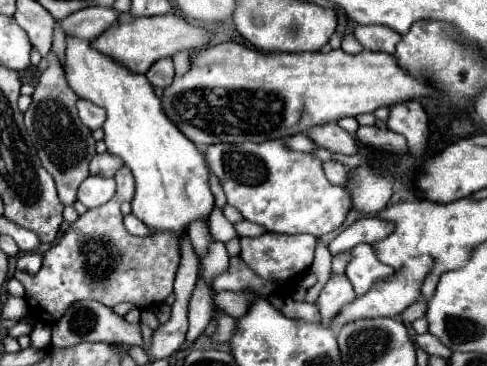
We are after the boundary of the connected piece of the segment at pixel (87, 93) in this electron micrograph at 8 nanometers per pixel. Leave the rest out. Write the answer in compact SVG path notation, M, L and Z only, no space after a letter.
M66 36L66 80L84 100L106 110L104 142L110 154L118 154L136 178L132 214L154 232L170 230L182 234L190 222L204 220L214 208L208 186L208 168L202 152L164 116L160 98L144 74L128 70L122 62L102 54L88 40Z

